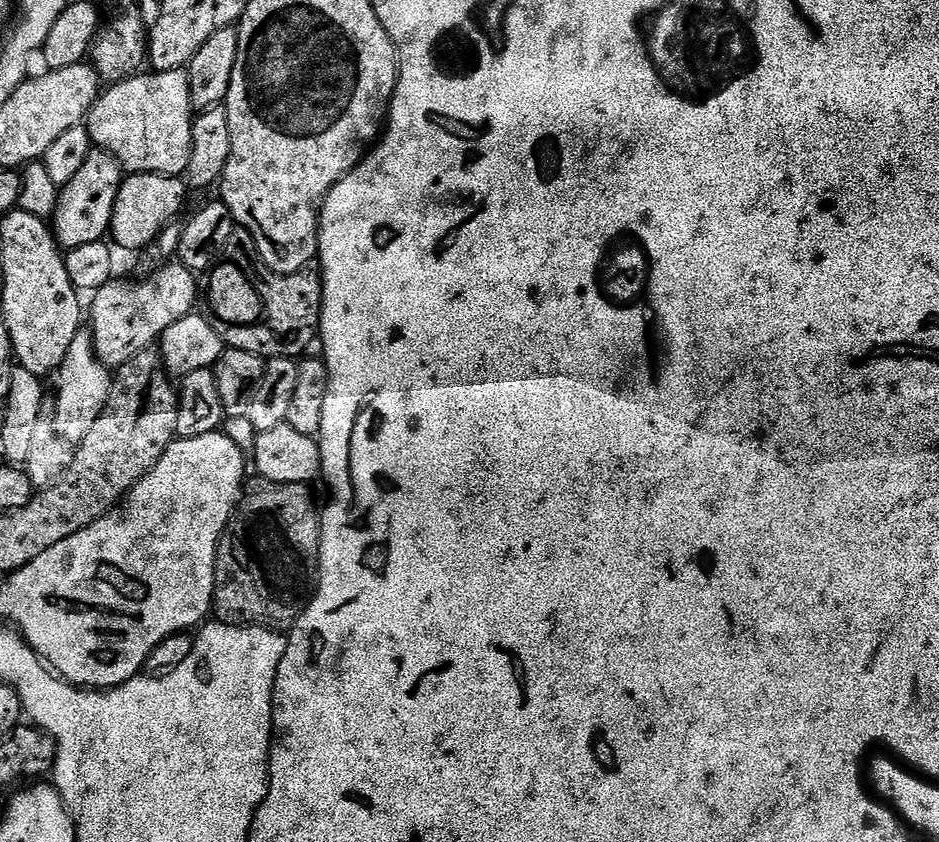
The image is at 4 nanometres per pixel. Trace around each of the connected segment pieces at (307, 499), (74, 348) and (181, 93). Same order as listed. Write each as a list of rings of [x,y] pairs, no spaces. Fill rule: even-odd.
[[[263,478],[249,483],[243,489],[238,511],[226,533],[226,543],[222,548],[222,567],[216,577],[216,599],[214,601],[214,616],[217,621],[225,624],[239,624],[249,628],[265,628],[271,632],[287,634],[298,622],[298,618],[308,608],[308,603],[316,594],[316,585],[320,583],[320,513],[318,500],[312,497],[312,488],[306,484],[279,484]]]
[[[81,330],[74,338],[74,342],[70,342],[70,350],[66,350],[66,358],[60,364],[58,375],[55,377],[56,429],[64,443],[79,446],[86,438],[86,434],[90,434],[94,422],[98,422],[110,398],[112,378],[113,373],[110,369],[96,358],[96,347],[92,341],[91,331]]]
[[[184,68],[158,72],[149,71],[149,76],[137,74],[128,80],[105,87],[96,105],[88,111],[86,127],[92,135],[93,145],[111,153],[129,173],[157,172],[160,176],[183,177],[188,170],[192,149],[192,121],[194,109],[190,90],[190,78]]]

